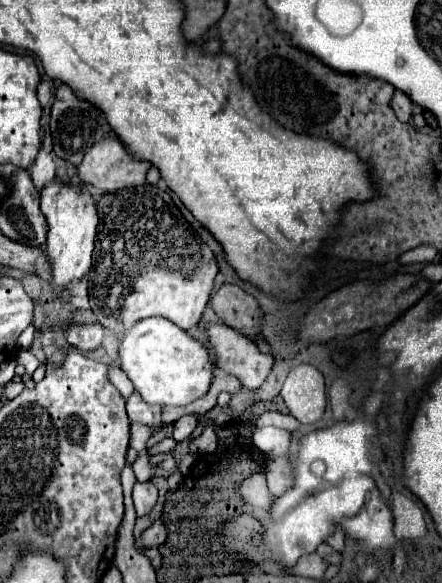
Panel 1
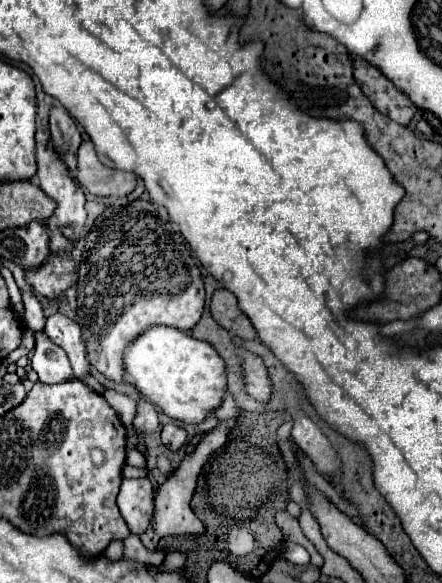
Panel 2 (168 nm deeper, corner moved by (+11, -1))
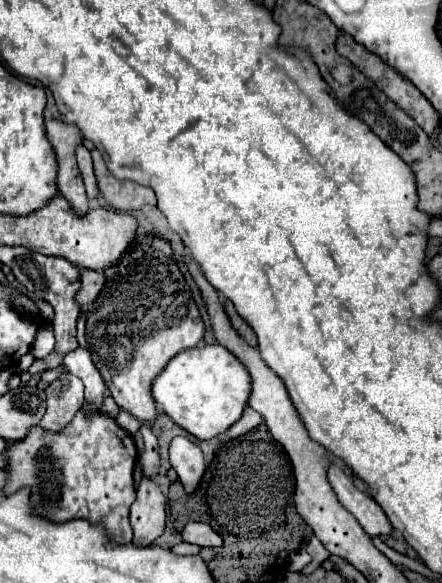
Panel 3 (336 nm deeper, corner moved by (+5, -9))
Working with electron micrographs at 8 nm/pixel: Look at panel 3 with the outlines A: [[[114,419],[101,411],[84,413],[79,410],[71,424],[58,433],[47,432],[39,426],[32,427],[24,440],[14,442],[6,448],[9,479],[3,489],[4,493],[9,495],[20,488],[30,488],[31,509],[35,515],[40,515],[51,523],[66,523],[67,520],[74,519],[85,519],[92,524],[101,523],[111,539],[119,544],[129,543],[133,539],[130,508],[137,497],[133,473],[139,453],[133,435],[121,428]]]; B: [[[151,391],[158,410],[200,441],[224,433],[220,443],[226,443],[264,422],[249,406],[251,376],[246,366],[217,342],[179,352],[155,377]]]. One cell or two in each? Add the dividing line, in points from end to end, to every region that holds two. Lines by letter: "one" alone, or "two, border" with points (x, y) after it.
A: one
B: two, border (248, 404), (241, 416), (224, 433)

